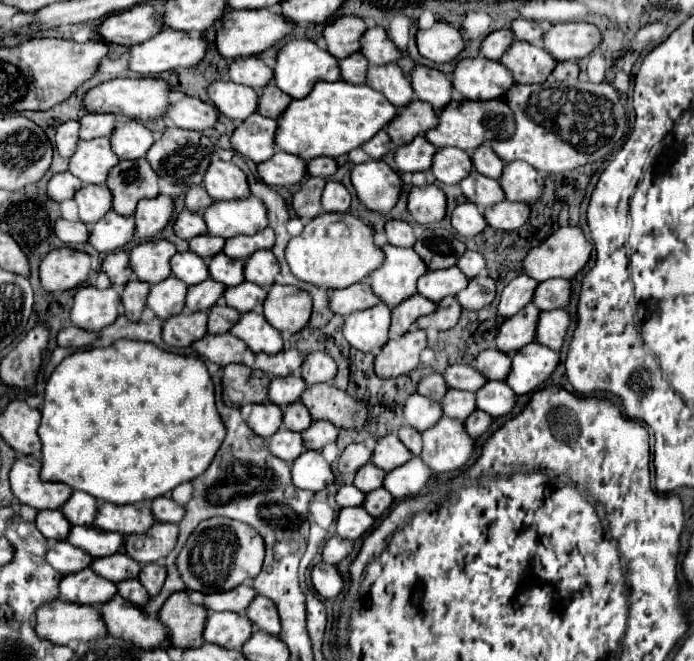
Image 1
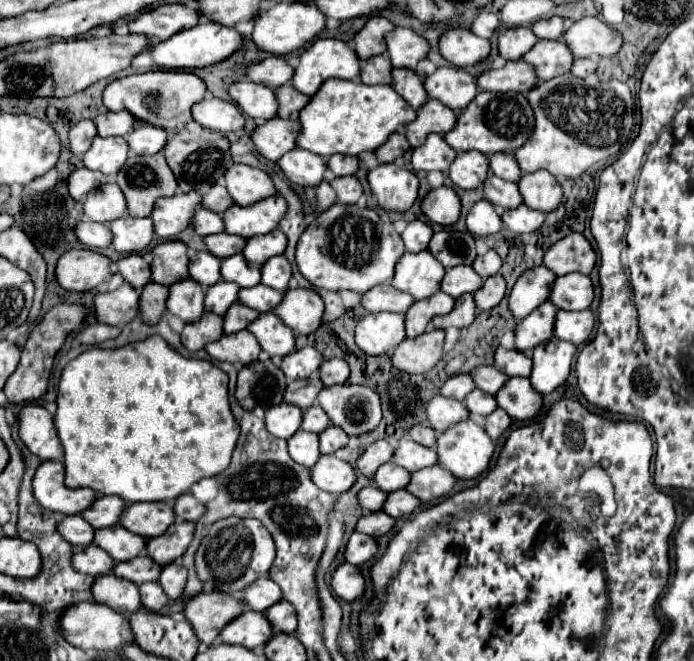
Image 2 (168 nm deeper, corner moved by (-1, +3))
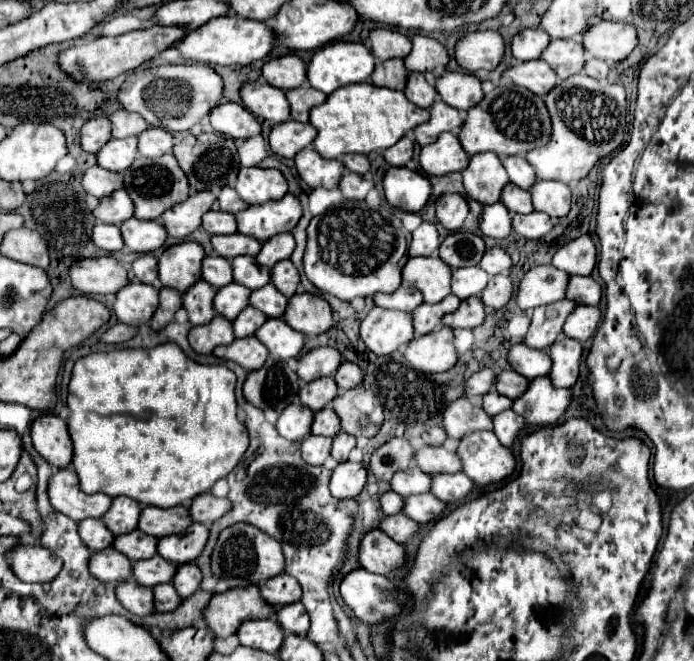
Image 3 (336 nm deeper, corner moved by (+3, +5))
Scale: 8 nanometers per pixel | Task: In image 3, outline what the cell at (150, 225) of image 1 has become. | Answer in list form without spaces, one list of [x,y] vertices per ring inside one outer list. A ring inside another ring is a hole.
[[[209,189],[189,193],[185,201],[173,205],[159,217],[161,225],[169,237],[183,239],[201,225],[201,217],[211,209],[211,203],[215,203],[215,195]]]

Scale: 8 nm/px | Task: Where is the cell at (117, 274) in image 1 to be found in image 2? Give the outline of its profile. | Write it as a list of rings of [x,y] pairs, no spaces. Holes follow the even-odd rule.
[[[129,255],[129,257],[121,259],[117,263],[117,269],[123,275],[123,279],[129,281],[137,291],[141,291],[143,285],[147,285],[151,281],[151,267],[149,267],[147,259],[143,259],[141,255]]]

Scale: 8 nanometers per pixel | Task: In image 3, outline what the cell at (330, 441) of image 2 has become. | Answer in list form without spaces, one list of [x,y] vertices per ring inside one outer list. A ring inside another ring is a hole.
[[[339,431],[335,437],[333,437],[333,445],[331,445],[331,457],[337,459],[337,461],[347,461],[349,457],[349,451],[355,447],[355,437]]]

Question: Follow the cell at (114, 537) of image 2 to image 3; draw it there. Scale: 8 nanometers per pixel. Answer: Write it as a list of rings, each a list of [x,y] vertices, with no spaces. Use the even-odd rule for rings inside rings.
[[[135,529],[129,533],[117,535],[113,539],[113,547],[117,551],[121,551],[123,555],[127,555],[127,559],[139,561],[139,559],[149,559],[157,553],[157,539]]]

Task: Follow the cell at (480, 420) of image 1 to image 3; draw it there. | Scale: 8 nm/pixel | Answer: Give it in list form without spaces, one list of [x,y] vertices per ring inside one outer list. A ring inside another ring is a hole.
[[[507,409],[507,411],[503,411],[503,413],[497,413],[497,415],[491,417],[491,419],[493,419],[493,433],[497,435],[497,439],[499,439],[505,447],[509,447],[509,445],[517,439],[521,427],[525,425],[525,419],[519,417],[519,415],[515,415],[511,409]]]

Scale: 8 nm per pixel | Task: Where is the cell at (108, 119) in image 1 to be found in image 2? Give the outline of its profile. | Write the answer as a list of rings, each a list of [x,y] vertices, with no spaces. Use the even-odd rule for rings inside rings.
[[[117,111],[117,113],[105,113],[105,115],[99,115],[95,119],[95,125],[97,125],[97,131],[99,131],[99,137],[125,137],[131,133],[131,129],[135,127],[135,117],[127,111]]]

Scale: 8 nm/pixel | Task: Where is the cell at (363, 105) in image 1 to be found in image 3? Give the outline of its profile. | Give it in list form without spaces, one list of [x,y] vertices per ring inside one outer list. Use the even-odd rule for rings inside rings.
[[[367,81],[339,87],[327,97],[325,103],[313,107],[309,113],[309,123],[317,129],[313,147],[325,159],[337,159],[345,153],[367,155],[371,151],[387,149],[395,145],[407,131],[427,119],[427,109],[415,107],[411,101],[407,101],[403,91],[375,87]]]

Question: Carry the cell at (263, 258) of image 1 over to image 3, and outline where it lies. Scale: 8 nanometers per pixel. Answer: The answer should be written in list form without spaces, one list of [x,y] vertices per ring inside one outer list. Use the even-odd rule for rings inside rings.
[[[279,261],[271,267],[271,283],[285,295],[295,295],[295,287],[299,283],[299,273],[291,261]]]

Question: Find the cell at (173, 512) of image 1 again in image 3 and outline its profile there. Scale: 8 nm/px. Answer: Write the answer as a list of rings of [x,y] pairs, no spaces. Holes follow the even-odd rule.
[[[203,493],[191,501],[189,515],[193,521],[213,523],[223,513],[227,513],[227,507],[231,507],[231,503],[227,503],[227,499],[219,499],[219,497],[213,497],[211,493]]]

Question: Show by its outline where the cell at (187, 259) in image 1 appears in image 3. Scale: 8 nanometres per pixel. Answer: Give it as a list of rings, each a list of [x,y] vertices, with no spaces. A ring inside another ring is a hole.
[[[207,255],[203,259],[201,279],[207,281],[209,285],[213,285],[215,289],[231,283],[233,279],[231,279],[231,263],[229,263],[229,259],[215,257],[215,255]]]

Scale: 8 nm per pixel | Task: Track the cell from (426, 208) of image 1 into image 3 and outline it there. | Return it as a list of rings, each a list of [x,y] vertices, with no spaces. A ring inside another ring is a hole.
[[[447,193],[447,195],[437,197],[437,201],[435,201],[435,213],[437,213],[439,223],[445,229],[457,231],[463,225],[467,213],[469,213],[469,205],[467,205],[467,199],[463,195],[459,195],[459,193],[449,195]]]

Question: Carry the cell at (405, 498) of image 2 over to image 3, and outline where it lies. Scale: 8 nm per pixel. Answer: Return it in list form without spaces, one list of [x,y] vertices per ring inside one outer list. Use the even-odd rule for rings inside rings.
[[[431,493],[409,495],[403,501],[403,513],[409,519],[415,519],[417,523],[427,523],[427,521],[439,517],[443,509],[445,509],[445,503],[435,499]]]

